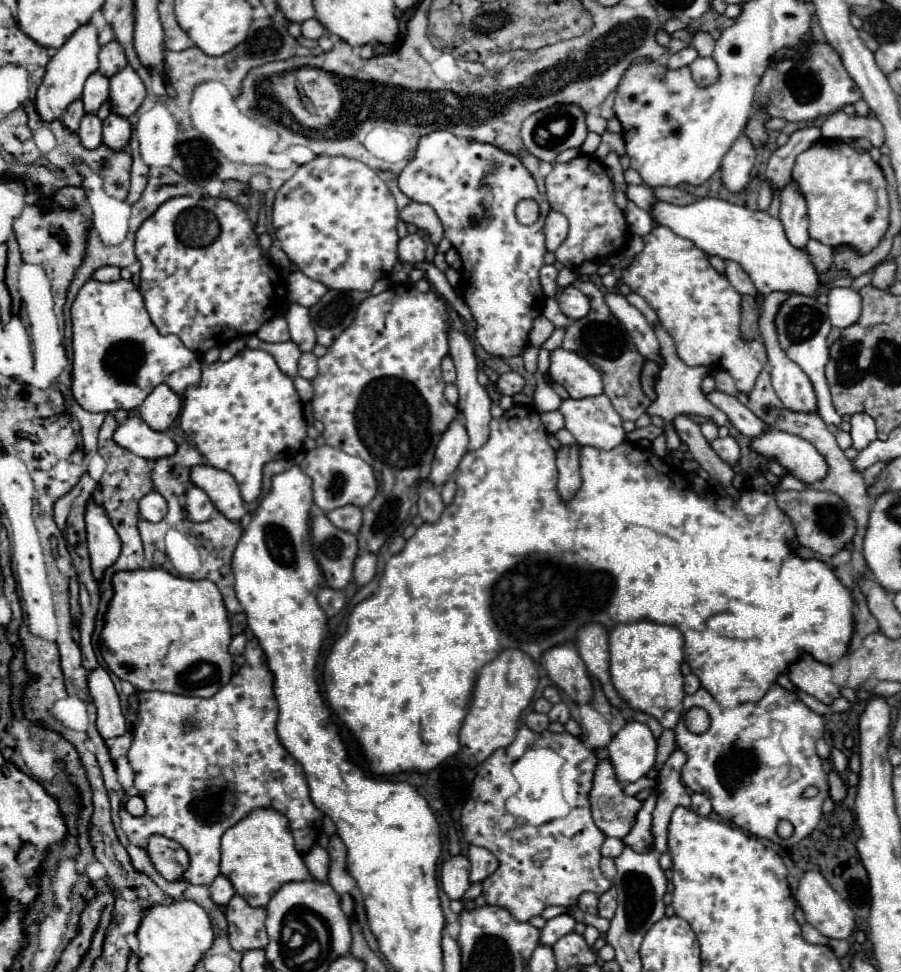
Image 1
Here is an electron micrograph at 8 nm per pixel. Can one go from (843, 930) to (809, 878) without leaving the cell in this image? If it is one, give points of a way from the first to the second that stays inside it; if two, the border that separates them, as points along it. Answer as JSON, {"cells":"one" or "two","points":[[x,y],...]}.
{"cells":"one","points":[[847,928]]}

